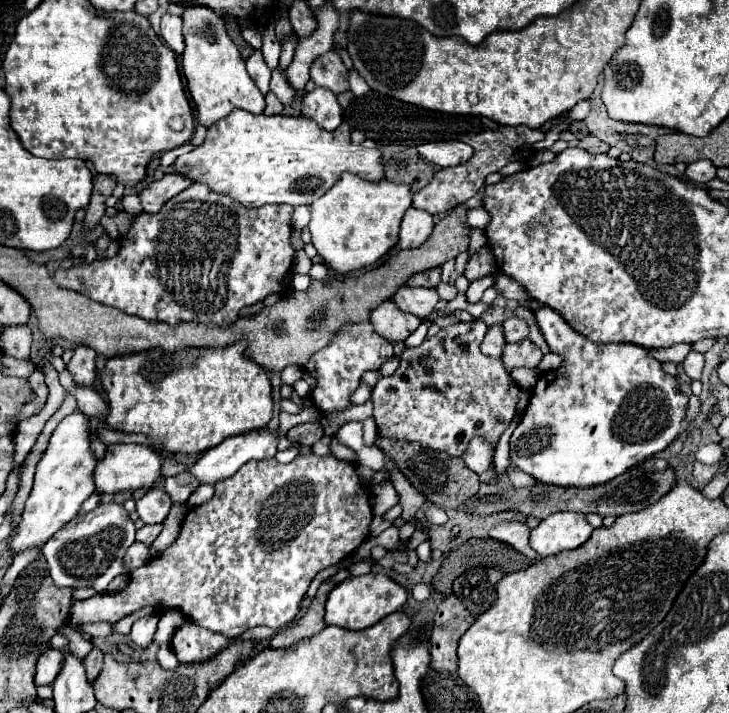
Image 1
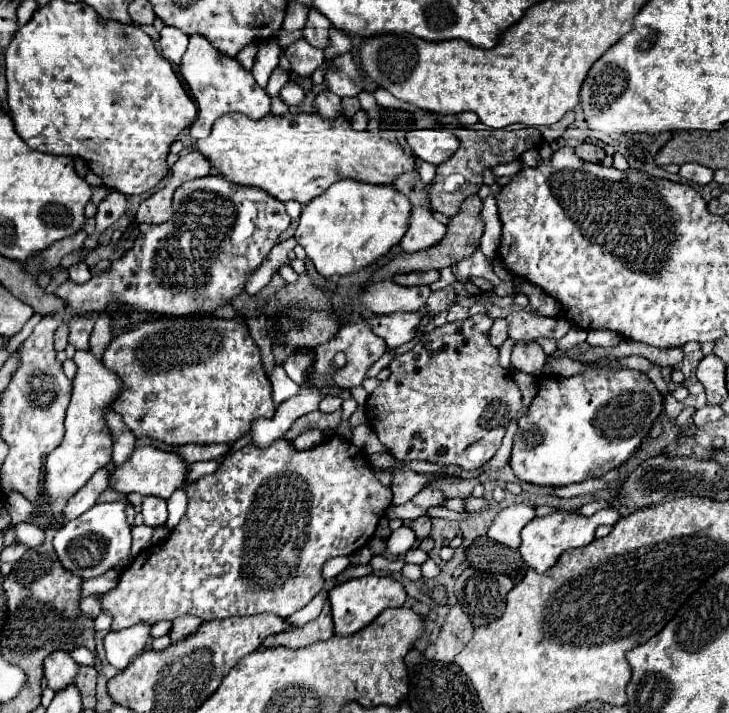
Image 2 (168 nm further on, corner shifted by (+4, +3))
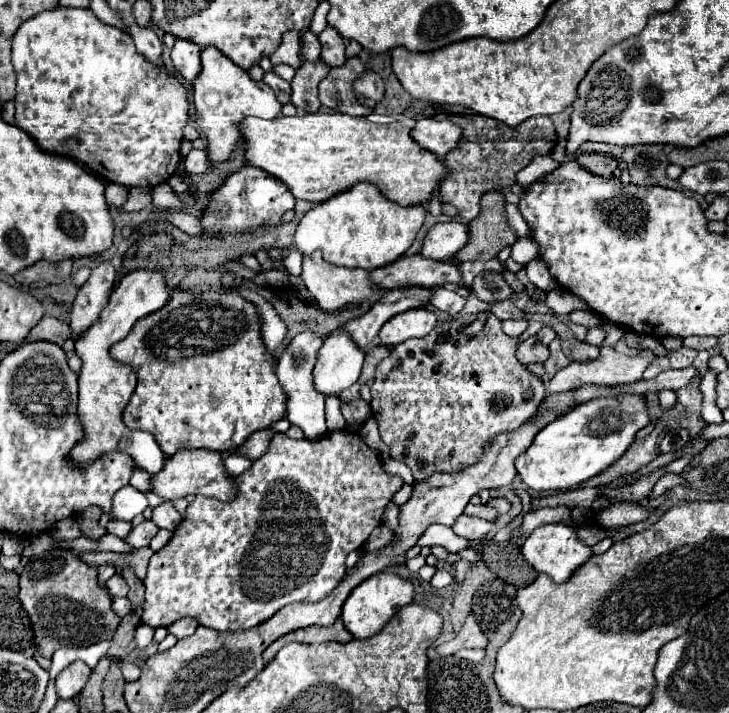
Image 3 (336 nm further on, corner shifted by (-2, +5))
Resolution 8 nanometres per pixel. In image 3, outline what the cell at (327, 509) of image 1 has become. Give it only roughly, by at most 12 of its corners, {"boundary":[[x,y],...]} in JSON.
{"boundary":[[276,433],[148,565],[142,623],[252,629],[346,575],[392,495],[358,433]]}

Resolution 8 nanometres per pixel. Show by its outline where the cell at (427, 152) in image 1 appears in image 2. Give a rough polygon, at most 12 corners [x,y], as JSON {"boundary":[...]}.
{"boundary":[[446,129],[408,131],[416,157],[432,165],[450,159],[460,147]]}

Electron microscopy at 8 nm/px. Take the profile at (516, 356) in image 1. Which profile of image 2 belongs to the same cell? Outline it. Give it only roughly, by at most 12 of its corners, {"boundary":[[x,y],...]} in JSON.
{"boundary":[[536,341],[512,347],[512,365],[534,375],[546,363],[546,353]]}

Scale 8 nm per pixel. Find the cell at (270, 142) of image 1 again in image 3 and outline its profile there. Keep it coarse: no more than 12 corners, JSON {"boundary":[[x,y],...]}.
{"boundary":[[246,117],[246,163],[322,203],[366,181],[402,207],[448,177],[410,123]]}

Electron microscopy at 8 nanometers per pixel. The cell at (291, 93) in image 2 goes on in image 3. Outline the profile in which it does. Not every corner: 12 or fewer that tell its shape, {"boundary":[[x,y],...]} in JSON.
{"boundary":[[304,61],[292,85],[296,109],[318,111],[318,83],[330,67]]}

